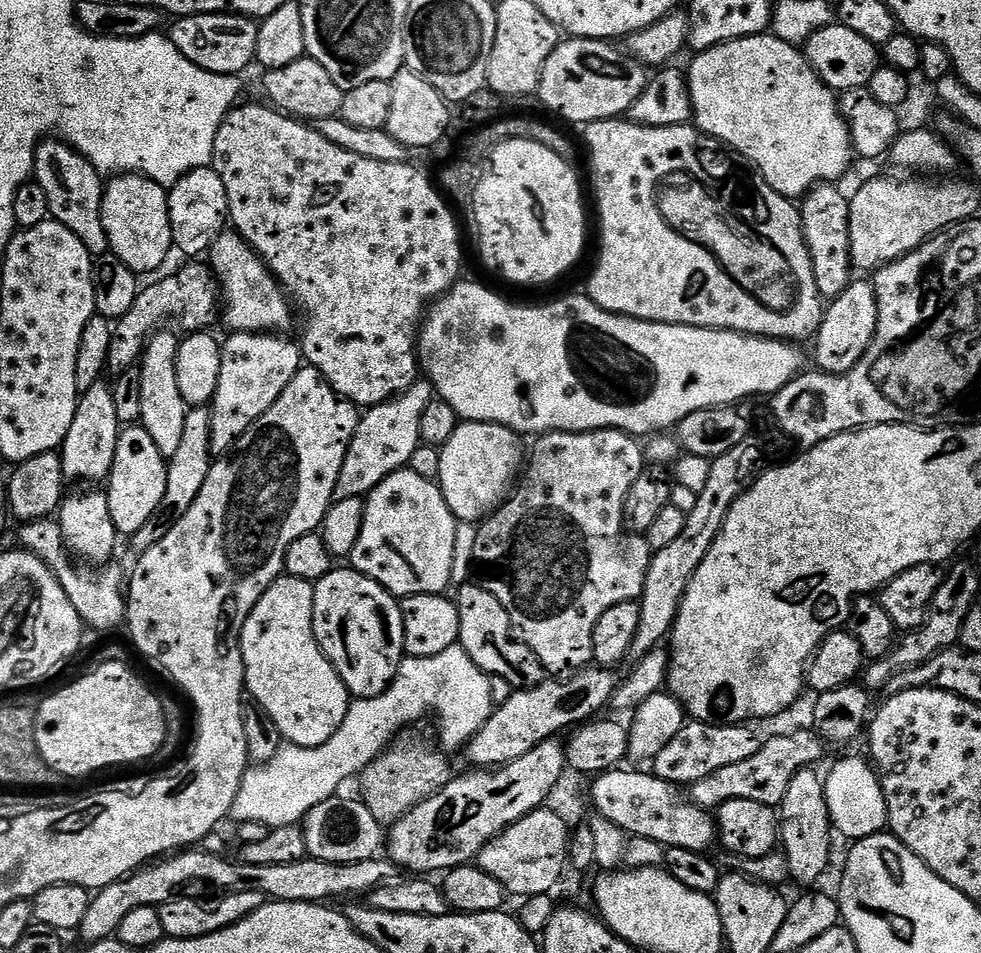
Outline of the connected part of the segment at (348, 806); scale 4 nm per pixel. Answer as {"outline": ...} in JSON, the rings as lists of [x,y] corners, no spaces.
{"outline":[[[334,795],[326,802],[318,802],[318,806],[314,806],[314,810],[310,810],[310,814],[304,817],[302,831],[305,853],[313,860],[339,864],[373,859],[379,853],[376,851],[385,847],[385,829],[370,814],[370,810],[366,810],[363,800],[340,799],[339,795]]]}

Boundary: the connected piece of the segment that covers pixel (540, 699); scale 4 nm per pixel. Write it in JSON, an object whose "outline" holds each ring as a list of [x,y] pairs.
{"outline":[[[589,666],[567,678],[545,678],[533,688],[522,688],[513,691],[512,697],[493,711],[476,737],[468,741],[469,765],[480,770],[495,770],[505,764],[522,758],[534,750],[543,740],[559,737],[563,728],[575,729],[591,721],[605,707],[609,707],[611,698],[618,687],[618,676],[615,671],[599,666]]]}

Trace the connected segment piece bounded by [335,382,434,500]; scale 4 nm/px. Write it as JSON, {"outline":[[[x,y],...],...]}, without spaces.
{"outline":[[[418,382],[393,400],[375,404],[361,415],[360,425],[352,435],[342,470],[338,474],[335,499],[364,498],[379,486],[390,474],[408,468],[414,450],[420,447],[418,422],[422,422],[422,410],[434,398],[434,389],[427,382]]]}

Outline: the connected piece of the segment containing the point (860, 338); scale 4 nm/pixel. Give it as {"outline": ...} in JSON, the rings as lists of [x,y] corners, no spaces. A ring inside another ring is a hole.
{"outline":[[[855,279],[825,309],[824,319],[814,337],[815,367],[826,373],[844,375],[862,359],[877,330],[877,294],[871,281]]]}

